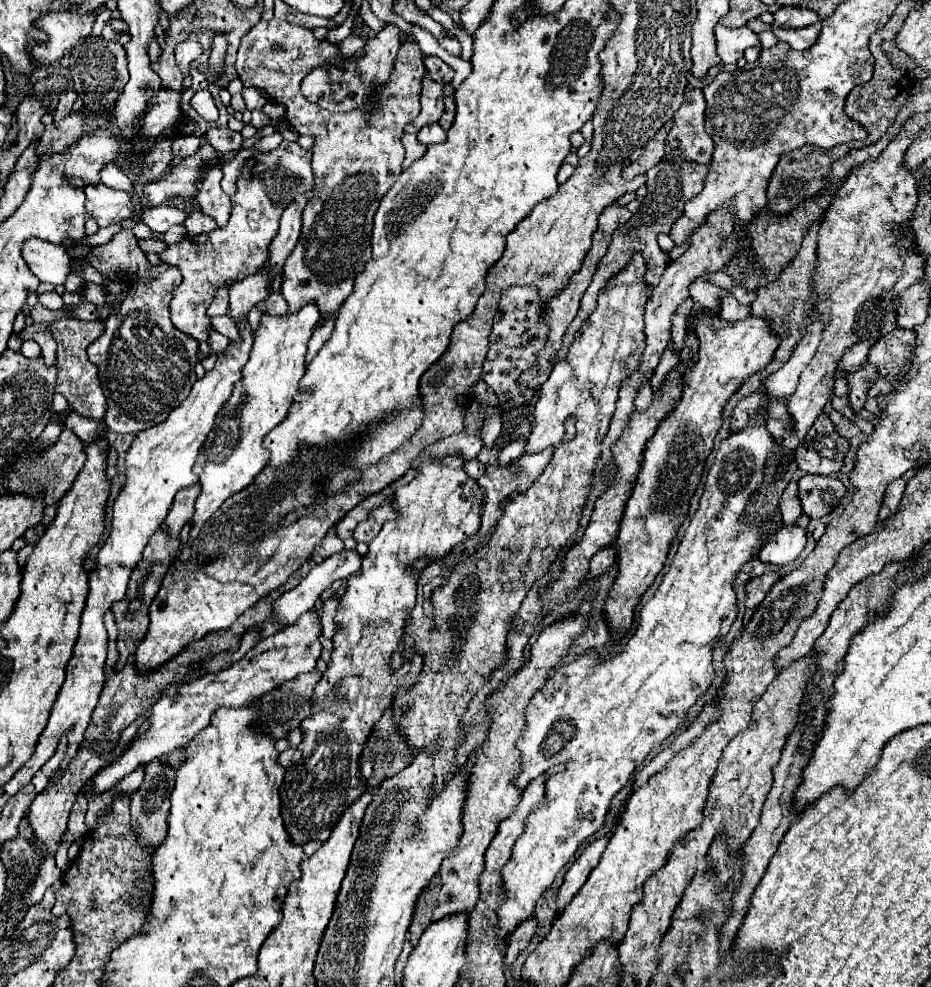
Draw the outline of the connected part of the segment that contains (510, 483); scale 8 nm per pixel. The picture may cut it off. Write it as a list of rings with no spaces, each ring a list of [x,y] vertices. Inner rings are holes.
[[[546,448],[546,450],[538,452],[538,454],[524,452],[520,458],[508,462],[506,466],[500,466],[500,464],[486,466],[486,472],[478,478],[478,484],[480,484],[480,488],[484,490],[484,496],[482,496],[482,524],[480,524],[480,534],[490,532],[490,528],[496,524],[498,516],[502,514],[502,512],[500,512],[500,504],[502,504],[512,492],[526,492],[526,488],[540,476],[540,472],[544,470],[544,466],[548,464],[552,452],[554,452],[554,448]]]

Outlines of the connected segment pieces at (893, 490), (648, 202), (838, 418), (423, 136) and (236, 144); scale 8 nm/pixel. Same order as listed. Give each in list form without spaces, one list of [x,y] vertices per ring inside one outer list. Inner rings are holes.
[[[902,478],[894,480],[890,484],[890,488],[886,490],[886,496],[884,496],[884,504],[880,508],[880,520],[888,520],[890,516],[894,516],[894,512],[898,512],[900,508],[900,502],[902,502],[902,496],[904,496],[904,488],[906,488],[906,482]]]
[[[672,152],[666,154],[658,166],[650,168],[646,172],[646,186],[648,186],[648,194],[642,198],[640,202],[640,208],[636,214],[632,214],[632,220],[626,222],[622,228],[616,228],[614,230],[614,236],[612,236],[612,242],[608,246],[608,252],[606,256],[602,256],[594,276],[592,276],[592,282],[580,302],[580,310],[576,314],[576,318],[572,320],[572,324],[568,326],[566,334],[564,334],[564,342],[562,342],[562,348],[560,352],[556,354],[554,362],[560,362],[562,356],[566,356],[566,348],[570,348],[570,340],[574,338],[576,330],[586,322],[586,316],[594,310],[594,304],[596,298],[598,298],[598,292],[606,286],[606,282],[610,278],[614,278],[620,268],[626,268],[626,264],[632,260],[632,256],[636,252],[642,254],[642,258],[646,260],[646,272],[644,272],[644,280],[646,284],[650,284],[650,288],[654,284],[658,284],[662,272],[666,270],[668,262],[670,262],[670,252],[664,252],[660,246],[658,246],[658,234],[670,234],[670,228],[674,224],[674,220],[678,220],[678,216],[682,216],[682,208],[688,200],[692,200],[694,196],[698,196],[698,192],[702,192],[704,188],[704,176],[710,172],[710,164],[694,164],[692,160],[686,160],[684,156],[674,156]]]
[[[831,402],[827,403],[823,409],[827,414],[829,413],[830,419],[838,429],[840,436],[851,439],[860,433],[858,426],[853,424],[849,419],[844,417],[841,413],[837,412],[831,406]]]
[[[432,124],[432,126],[426,126],[422,128],[418,134],[418,140],[420,144],[436,144],[436,142],[446,142],[446,132],[438,126],[438,124]]]
[[[222,126],[222,128],[210,128],[210,132],[206,132],[204,136],[204,142],[214,146],[218,152],[228,152],[228,150],[240,150],[244,138],[240,132]]]

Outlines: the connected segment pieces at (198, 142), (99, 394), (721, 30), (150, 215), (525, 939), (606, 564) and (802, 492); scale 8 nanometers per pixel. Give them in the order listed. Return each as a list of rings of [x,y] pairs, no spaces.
[[[176,136],[174,144],[172,144],[172,152],[176,158],[186,158],[186,156],[198,152],[200,146],[202,146],[202,138],[198,138],[198,136]]]
[[[56,320],[50,326],[50,332],[58,342],[58,352],[56,352],[58,362],[56,364],[60,366],[60,372],[56,378],[56,392],[64,394],[70,408],[76,410],[78,414],[94,418],[94,420],[102,420],[108,404],[106,404],[104,392],[100,388],[96,366],[90,364],[90,360],[86,356],[86,348],[90,342],[94,342],[104,332],[104,324],[100,324],[100,320],[88,320],[88,322],[84,322],[84,320]]]
[[[716,24],[714,30],[716,30],[718,56],[720,56],[722,64],[736,64],[748,46],[760,44],[758,36],[752,30],[748,30],[748,26],[728,28],[728,26]]]
[[[156,206],[142,211],[142,222],[156,232],[166,232],[174,224],[182,224],[186,220],[186,212],[168,208],[168,206]]]
[[[530,918],[530,920],[526,920],[526,922],[522,922],[516,930],[514,930],[514,934],[510,936],[510,940],[508,940],[508,948],[506,948],[506,964],[510,966],[510,964],[514,964],[514,960],[518,958],[518,954],[524,950],[524,944],[530,944],[530,940],[532,940],[532,936],[534,936],[534,932],[536,932],[536,922],[534,922],[534,918]]]
[[[614,546],[600,548],[596,552],[596,556],[590,561],[590,577],[594,579],[602,575],[602,572],[606,572],[610,568],[610,564],[614,564],[614,560],[616,560],[616,548]]]
[[[804,474],[798,480],[798,498],[802,502],[802,512],[812,520],[828,516],[844,496],[846,488],[836,476]]]

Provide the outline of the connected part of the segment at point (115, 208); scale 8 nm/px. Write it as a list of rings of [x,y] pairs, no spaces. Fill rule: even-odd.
[[[74,178],[74,186],[86,192],[86,210],[98,222],[100,228],[118,224],[120,220],[132,216],[132,204],[126,192],[106,188],[104,184],[84,186],[79,178]]]

